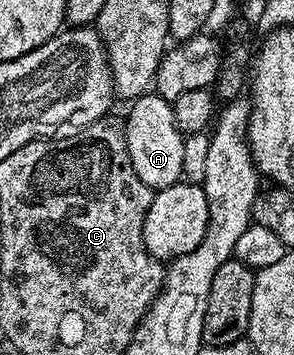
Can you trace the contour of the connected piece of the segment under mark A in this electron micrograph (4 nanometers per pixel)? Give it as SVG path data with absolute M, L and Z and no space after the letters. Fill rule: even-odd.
M145 93L131 100L129 107L132 108L128 111L128 120L122 123L122 130L130 161L134 165L134 173L138 173L138 177L142 177L142 181L153 192L181 182L184 177L182 145L185 134L174 121L171 102L155 93Z

